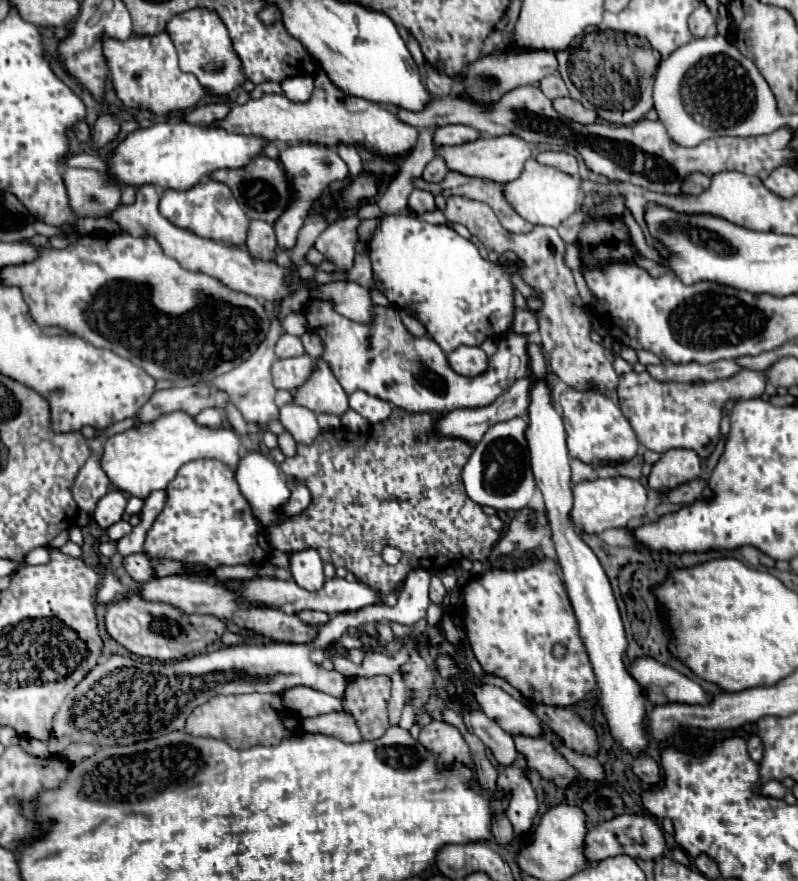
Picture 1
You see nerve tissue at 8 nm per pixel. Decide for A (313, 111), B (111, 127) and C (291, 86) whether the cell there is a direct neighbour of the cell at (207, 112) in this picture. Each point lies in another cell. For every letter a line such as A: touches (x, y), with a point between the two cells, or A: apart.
A: touches (223, 118)
B: apart
C: apart

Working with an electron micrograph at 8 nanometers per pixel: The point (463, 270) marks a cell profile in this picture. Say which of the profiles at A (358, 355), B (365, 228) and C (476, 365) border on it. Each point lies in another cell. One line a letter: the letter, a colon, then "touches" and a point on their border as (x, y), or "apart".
A: touches (437, 343)
B: touches (373, 231)
C: touches (463, 346)

